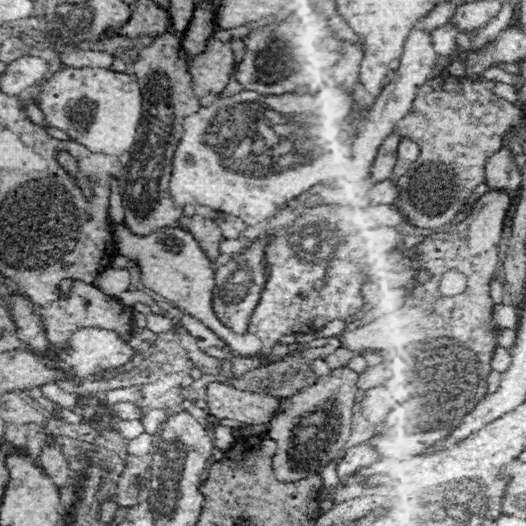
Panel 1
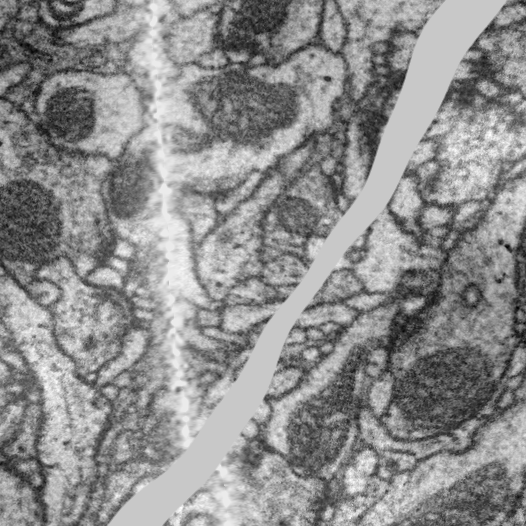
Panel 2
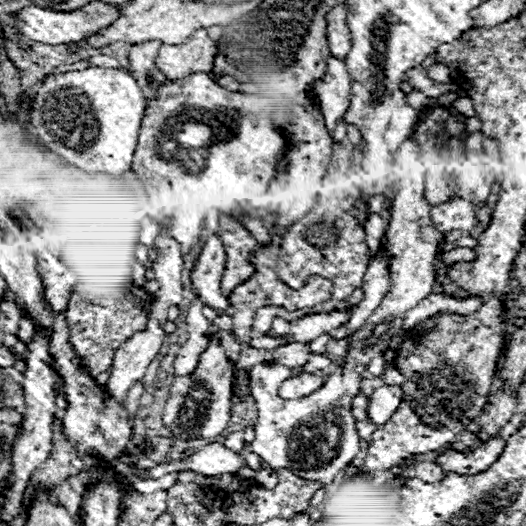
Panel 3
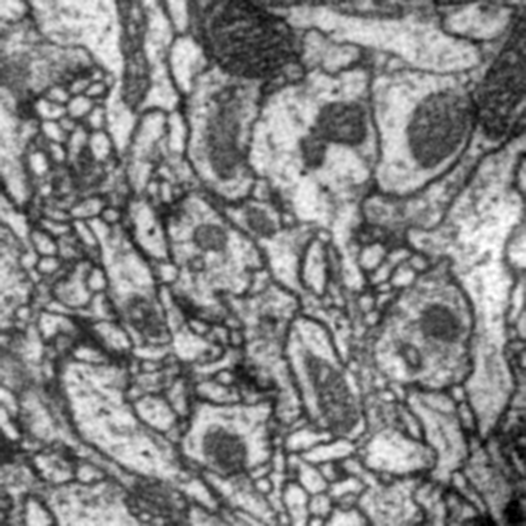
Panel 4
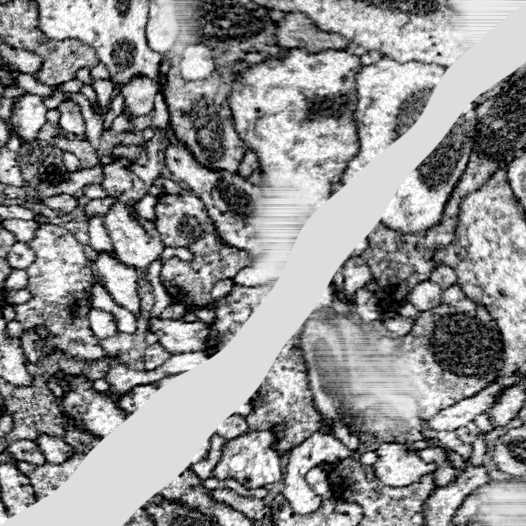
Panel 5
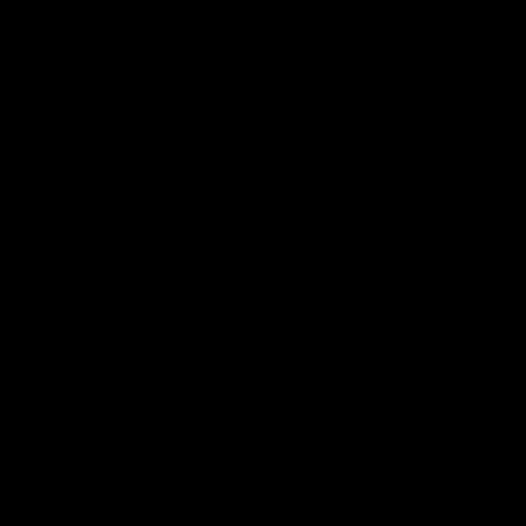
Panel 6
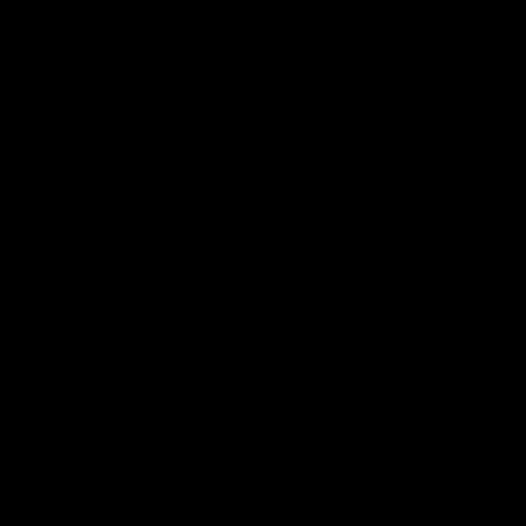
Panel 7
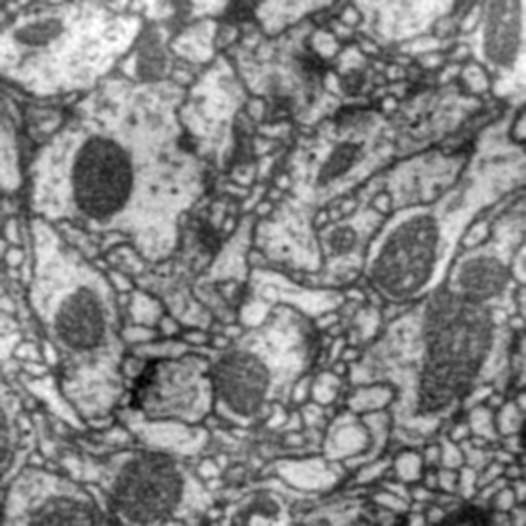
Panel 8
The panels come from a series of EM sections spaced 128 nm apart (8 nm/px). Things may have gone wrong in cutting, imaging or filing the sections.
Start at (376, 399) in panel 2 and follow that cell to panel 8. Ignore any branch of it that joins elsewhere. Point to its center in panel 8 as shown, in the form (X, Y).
(345, 437)

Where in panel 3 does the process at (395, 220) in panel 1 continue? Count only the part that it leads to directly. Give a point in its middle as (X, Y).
(458, 215)

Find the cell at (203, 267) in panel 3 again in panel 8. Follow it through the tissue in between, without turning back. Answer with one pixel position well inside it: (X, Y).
(266, 287)

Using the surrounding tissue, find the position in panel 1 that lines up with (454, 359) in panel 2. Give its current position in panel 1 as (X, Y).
(437, 351)

